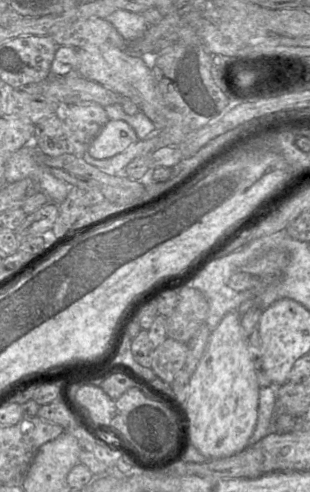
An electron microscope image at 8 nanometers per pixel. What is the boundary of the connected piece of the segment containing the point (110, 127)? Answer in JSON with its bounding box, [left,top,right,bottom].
[88,120,138,160]

